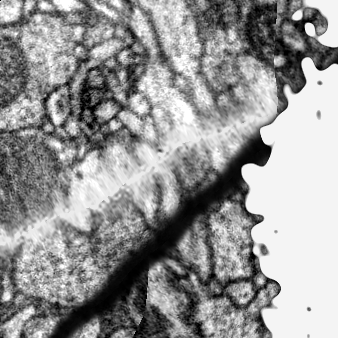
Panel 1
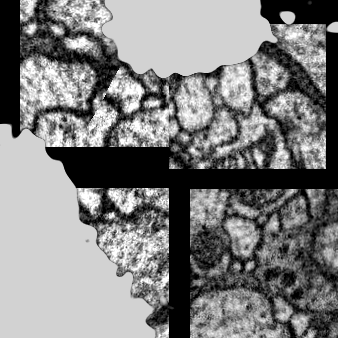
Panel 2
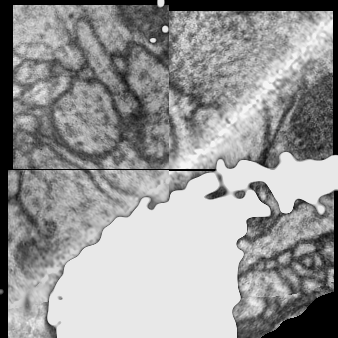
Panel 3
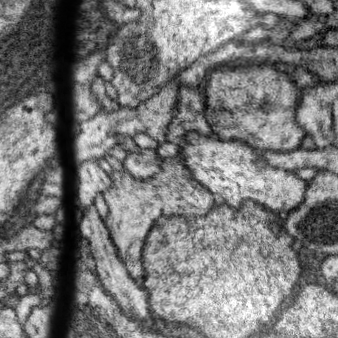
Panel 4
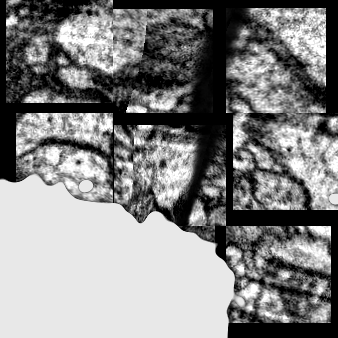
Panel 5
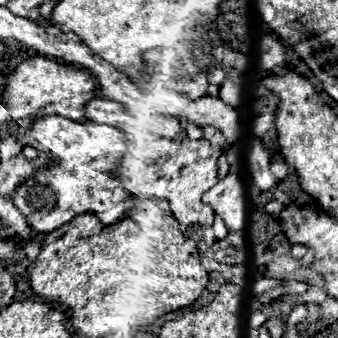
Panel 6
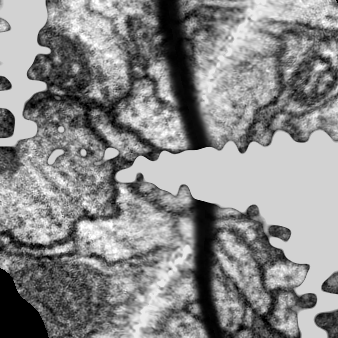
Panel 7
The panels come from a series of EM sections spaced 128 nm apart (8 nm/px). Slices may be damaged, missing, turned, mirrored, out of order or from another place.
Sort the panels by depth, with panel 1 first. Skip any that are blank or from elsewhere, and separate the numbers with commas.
1, 7, 3, 4, 6, 2, 5

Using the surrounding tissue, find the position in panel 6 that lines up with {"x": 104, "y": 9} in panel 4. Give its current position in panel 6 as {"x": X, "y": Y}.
{"x": 229, "y": 5}

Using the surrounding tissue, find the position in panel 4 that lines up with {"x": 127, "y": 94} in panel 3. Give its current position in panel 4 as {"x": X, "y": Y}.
{"x": 255, "y": 164}

